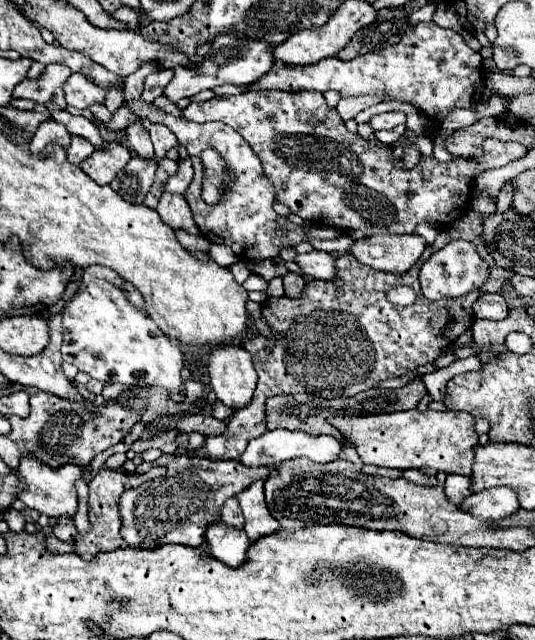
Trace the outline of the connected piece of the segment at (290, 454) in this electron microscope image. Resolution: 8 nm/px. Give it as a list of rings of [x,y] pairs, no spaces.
[[[273,429],[273,431],[267,431],[265,435],[249,441],[245,453],[241,455],[241,463],[245,467],[261,467],[261,465],[273,465],[275,467],[275,465],[279,465],[283,461],[289,461],[289,459],[295,459],[295,457],[307,457],[315,463],[329,463],[329,461],[337,459],[339,451],[341,451],[341,443],[335,437],[329,437],[329,435],[311,437],[303,431]]]

